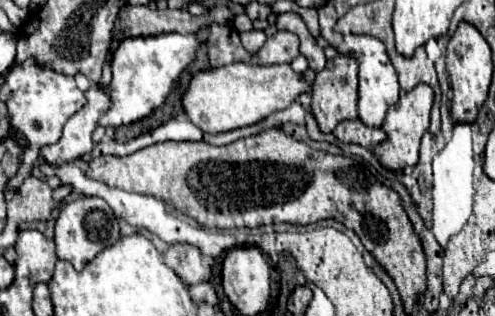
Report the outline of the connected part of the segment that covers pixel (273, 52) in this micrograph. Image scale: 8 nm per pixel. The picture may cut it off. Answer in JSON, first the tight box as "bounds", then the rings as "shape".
{"bounds":[257,31,299,65],"shape":[[[277,31],[273,37],[265,41],[257,59],[261,65],[275,63],[291,63],[299,55],[299,37],[291,31]]]}

